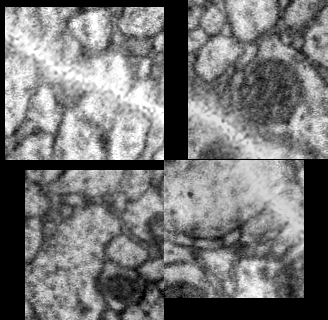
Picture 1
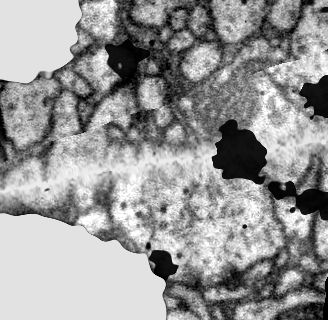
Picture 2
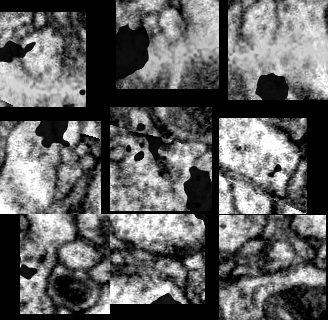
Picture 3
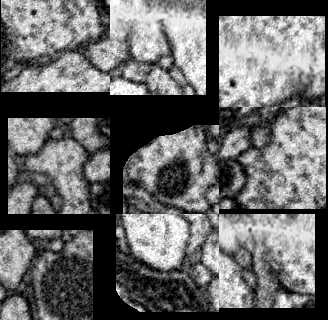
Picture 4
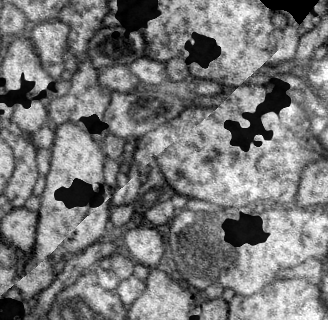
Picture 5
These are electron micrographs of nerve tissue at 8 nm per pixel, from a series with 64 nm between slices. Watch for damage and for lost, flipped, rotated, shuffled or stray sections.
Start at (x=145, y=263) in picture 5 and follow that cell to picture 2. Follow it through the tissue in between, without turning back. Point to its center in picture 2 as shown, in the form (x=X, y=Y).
(x=203, y=56)

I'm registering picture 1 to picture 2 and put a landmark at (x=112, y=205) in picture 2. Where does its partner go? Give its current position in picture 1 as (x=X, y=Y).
(x=163, y=187)

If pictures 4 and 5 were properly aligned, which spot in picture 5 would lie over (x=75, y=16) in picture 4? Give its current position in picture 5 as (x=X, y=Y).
(x=307, y=236)

